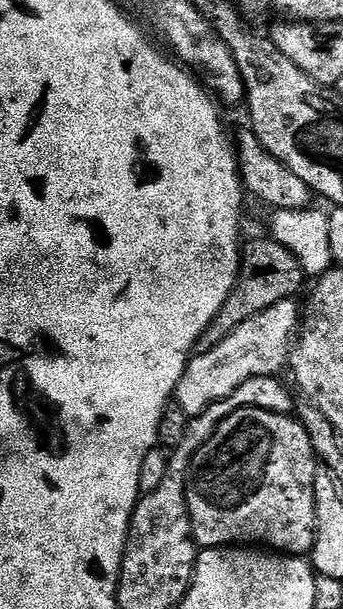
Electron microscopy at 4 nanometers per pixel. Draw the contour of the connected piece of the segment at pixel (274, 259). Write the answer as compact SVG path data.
M272 238L264 239L253 240L250 244L248 241L244 245L241 253L241 269L237 272L237 284L234 285L232 294L219 310L217 317L211 322L211 326L207 326L207 330L201 336L196 346L197 352L206 352L219 346L219 342L223 342L227 334L243 326L243 322L255 318L255 314L263 314L263 310L275 306L275 302L294 299L298 295L296 292L300 290L301 283L306 283L305 271L299 266L295 254L291 254L287 246L279 246L279 242L275 242Z

